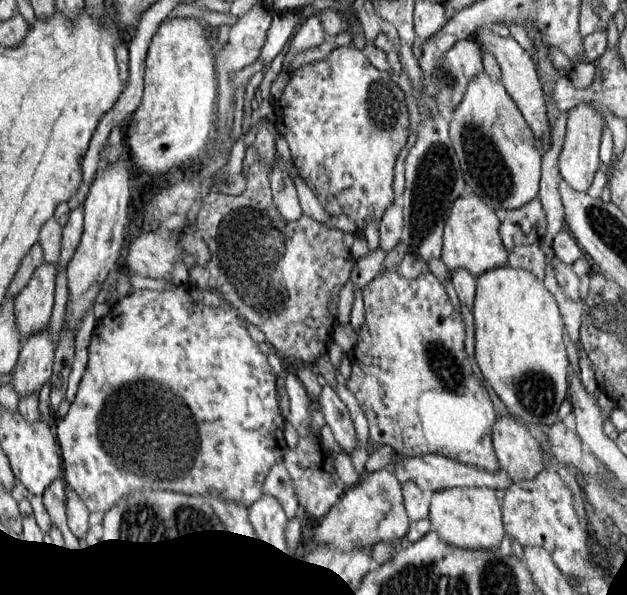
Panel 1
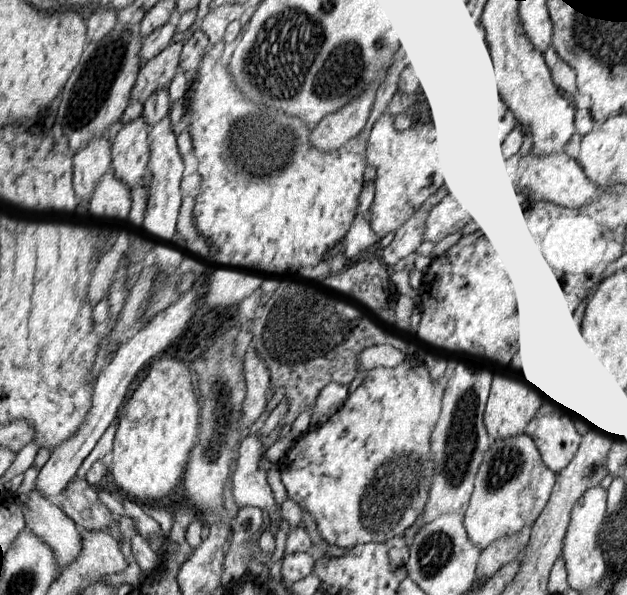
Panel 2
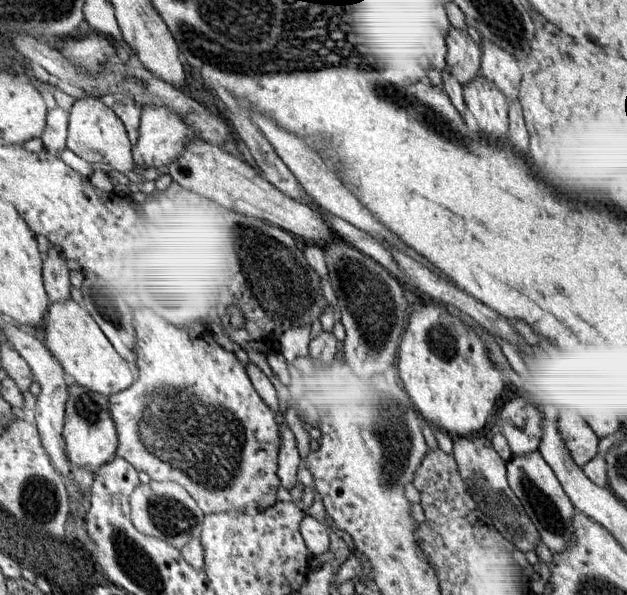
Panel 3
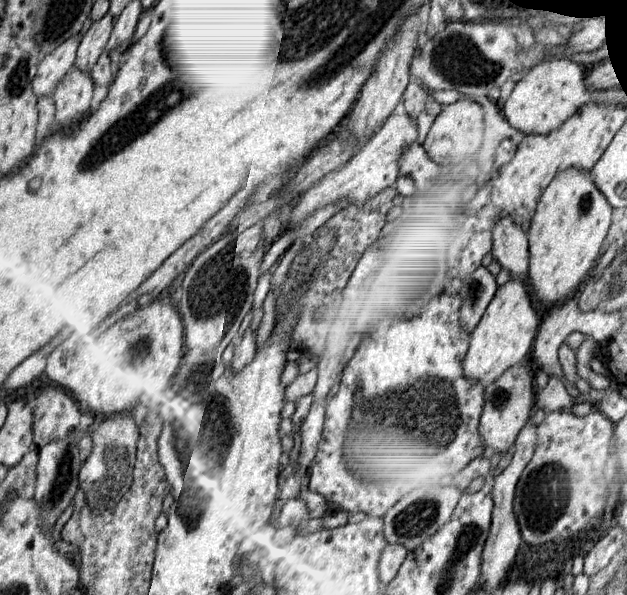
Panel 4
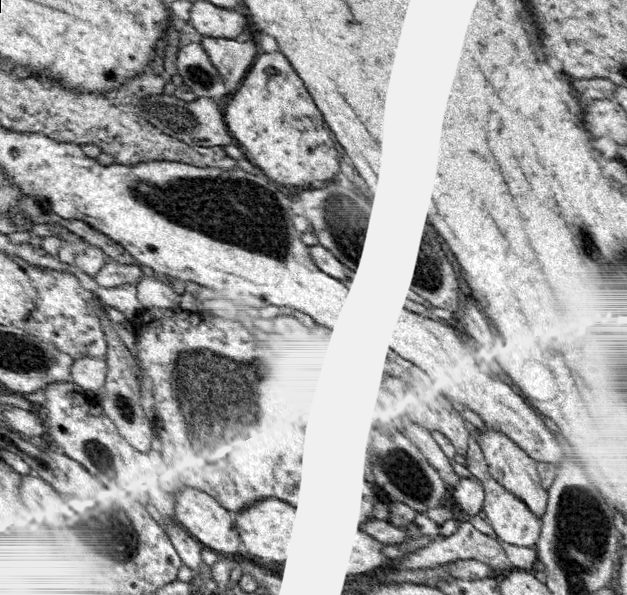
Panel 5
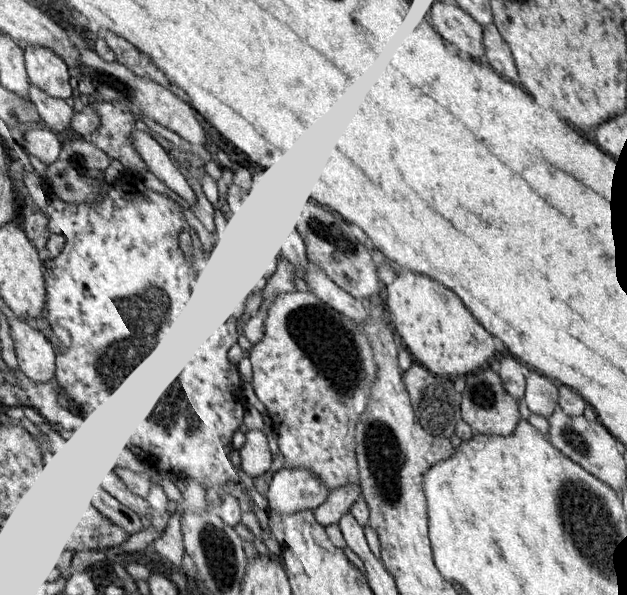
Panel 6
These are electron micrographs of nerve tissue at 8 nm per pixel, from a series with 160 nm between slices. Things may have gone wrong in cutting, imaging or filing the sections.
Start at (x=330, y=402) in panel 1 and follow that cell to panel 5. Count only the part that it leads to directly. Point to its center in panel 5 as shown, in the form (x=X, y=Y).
(x=512, y=520)

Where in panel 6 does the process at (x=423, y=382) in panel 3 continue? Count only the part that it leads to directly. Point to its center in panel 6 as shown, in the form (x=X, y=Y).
(x=442, y=334)

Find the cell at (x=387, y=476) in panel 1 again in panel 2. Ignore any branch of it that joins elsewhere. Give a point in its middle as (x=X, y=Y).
(x=517, y=73)

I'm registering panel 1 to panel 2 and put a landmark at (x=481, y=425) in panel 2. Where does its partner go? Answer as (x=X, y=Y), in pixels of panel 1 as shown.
(x=455, y=214)

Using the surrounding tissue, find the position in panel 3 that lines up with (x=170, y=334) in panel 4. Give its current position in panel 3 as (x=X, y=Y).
(x=412, y=331)

